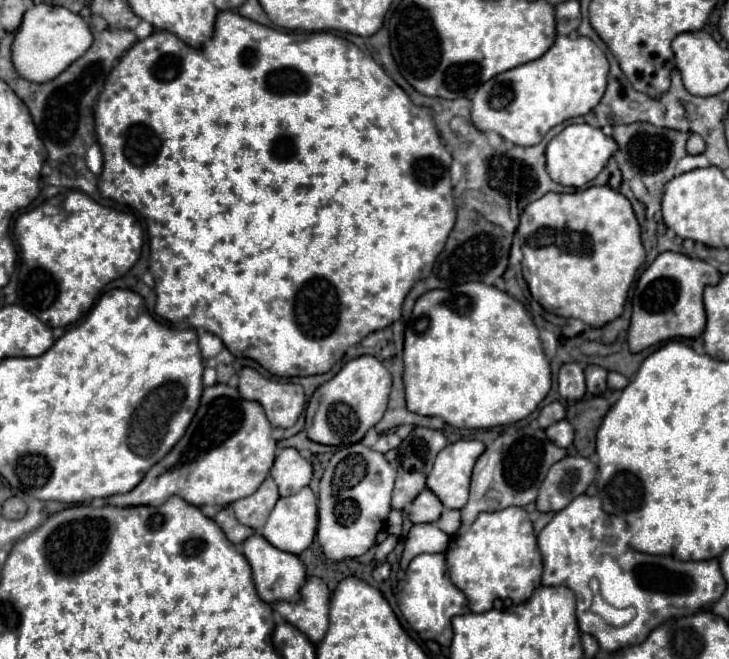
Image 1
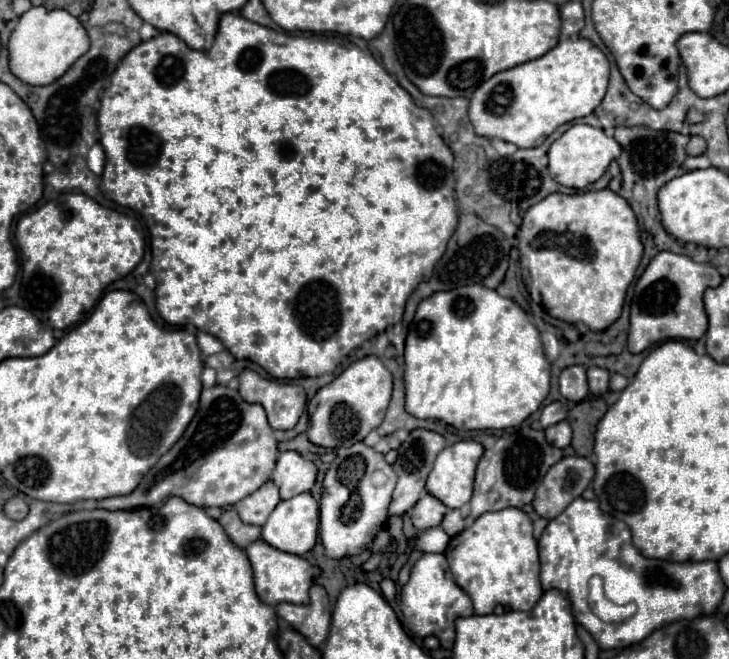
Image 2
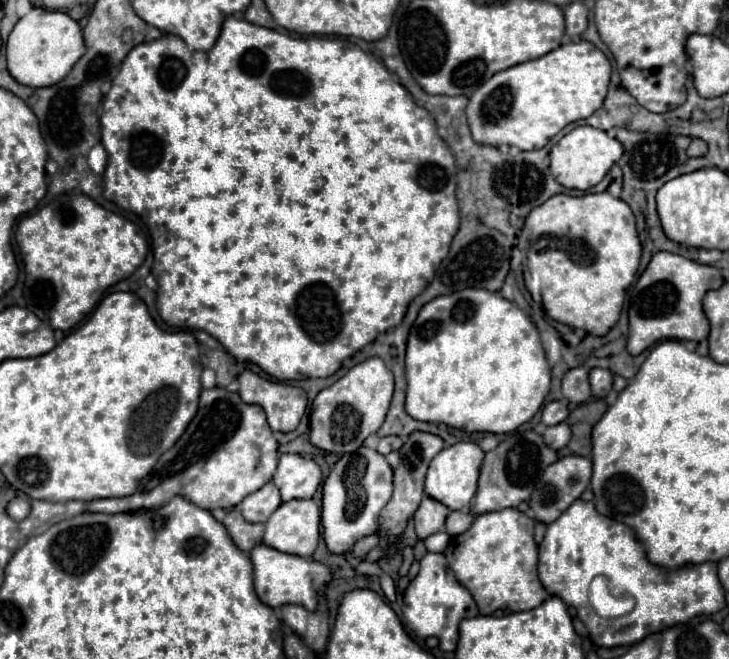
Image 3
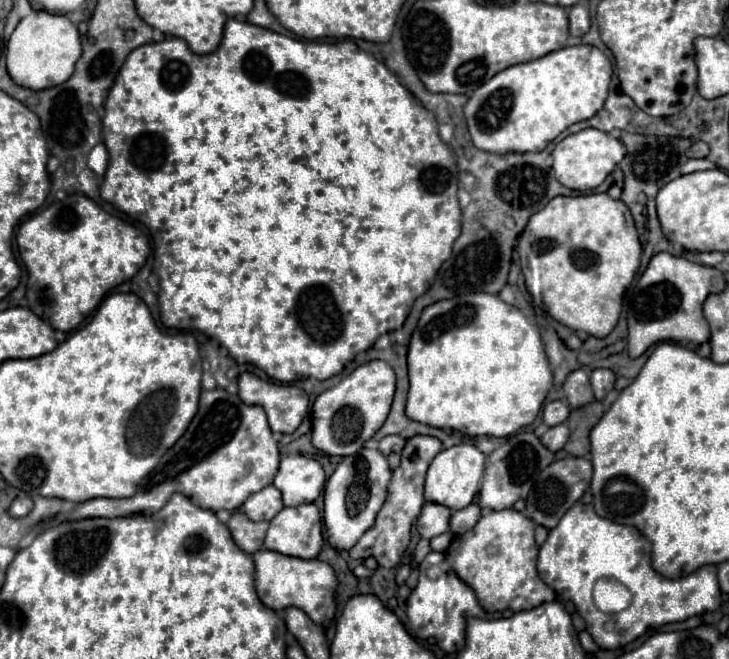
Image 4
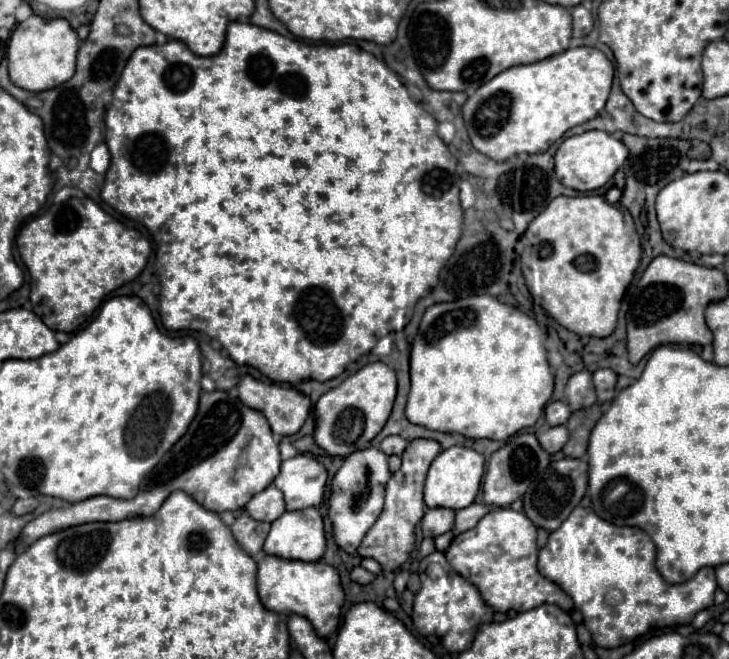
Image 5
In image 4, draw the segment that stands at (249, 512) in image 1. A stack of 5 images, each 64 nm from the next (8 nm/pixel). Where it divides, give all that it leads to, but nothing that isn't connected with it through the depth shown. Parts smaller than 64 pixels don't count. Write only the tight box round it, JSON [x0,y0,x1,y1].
[242,484,284,522]

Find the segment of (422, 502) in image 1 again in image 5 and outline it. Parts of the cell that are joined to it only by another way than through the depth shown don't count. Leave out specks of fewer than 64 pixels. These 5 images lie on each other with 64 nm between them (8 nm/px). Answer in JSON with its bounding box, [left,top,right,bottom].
[420,508,454,538]

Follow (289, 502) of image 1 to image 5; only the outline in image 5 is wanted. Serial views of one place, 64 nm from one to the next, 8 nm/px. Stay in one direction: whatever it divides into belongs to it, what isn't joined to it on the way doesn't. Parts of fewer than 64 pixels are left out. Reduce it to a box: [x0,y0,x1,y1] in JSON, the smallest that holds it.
[264,508,326,562]

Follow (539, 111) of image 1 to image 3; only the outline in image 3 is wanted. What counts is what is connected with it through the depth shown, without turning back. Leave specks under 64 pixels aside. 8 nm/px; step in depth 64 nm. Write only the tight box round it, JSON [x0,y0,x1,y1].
[466,42,612,150]

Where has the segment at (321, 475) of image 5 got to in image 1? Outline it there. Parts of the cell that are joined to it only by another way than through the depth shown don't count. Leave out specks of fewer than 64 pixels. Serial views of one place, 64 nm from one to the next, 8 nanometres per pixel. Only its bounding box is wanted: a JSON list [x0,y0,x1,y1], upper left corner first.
[270,448,312,496]

